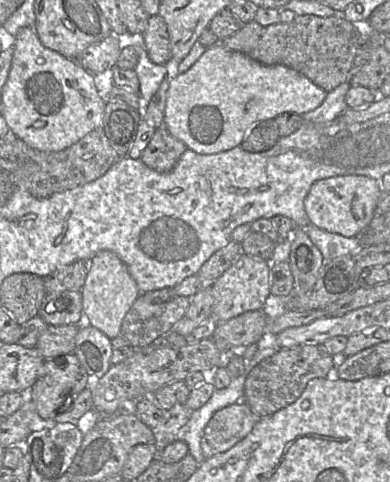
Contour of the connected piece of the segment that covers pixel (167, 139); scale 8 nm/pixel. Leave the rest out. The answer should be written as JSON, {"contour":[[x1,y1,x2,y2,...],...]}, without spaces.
{"contour":[[160,127,155,129,140,159,149,168,166,173,174,168,186,150,184,143,173,137,165,127]]}

